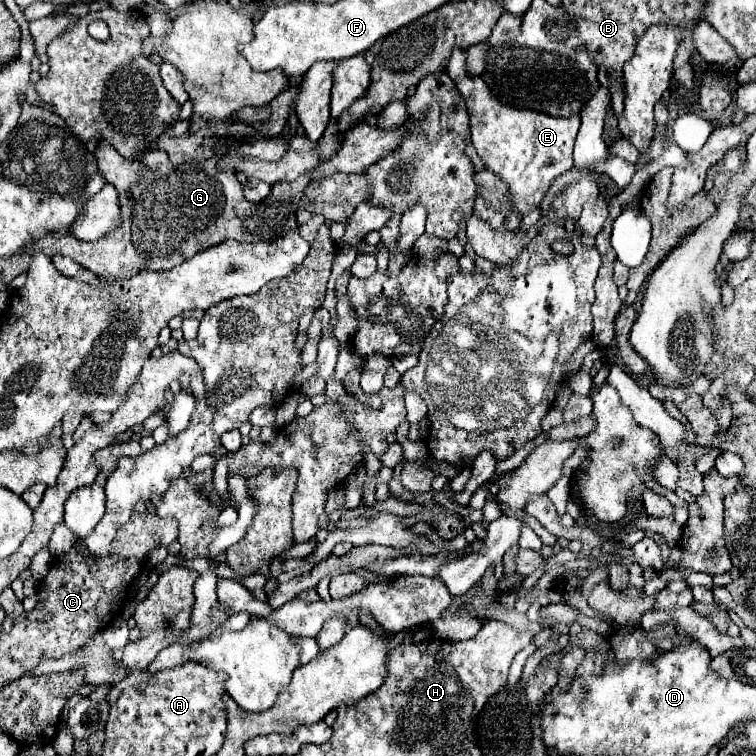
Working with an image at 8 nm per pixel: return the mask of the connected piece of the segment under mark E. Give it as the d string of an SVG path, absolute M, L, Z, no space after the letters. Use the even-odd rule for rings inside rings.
M453 49L445 71L455 81L459 93L467 101L467 109L471 115L473 147L485 167L505 181L517 213L527 215L541 203L553 179L573 167L573 143L579 131L579 117L575 115L559 119L541 111L503 105L501 101L497 101L497 97L493 97L481 77L469 75L465 61L467 49Z

